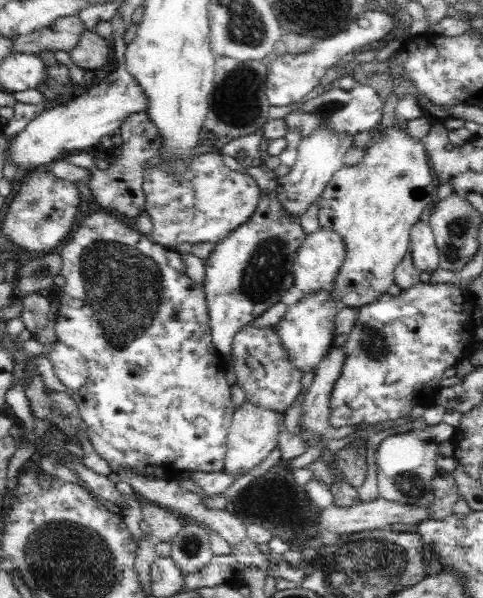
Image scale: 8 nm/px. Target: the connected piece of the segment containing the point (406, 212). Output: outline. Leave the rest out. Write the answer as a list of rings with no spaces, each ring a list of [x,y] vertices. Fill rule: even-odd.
[[[395,115],[391,125],[377,132],[364,148],[363,160],[356,165],[337,169],[318,199],[320,229],[336,231],[346,246],[346,259],[343,259],[342,267],[329,290],[340,305],[358,309],[388,291],[394,282],[395,267],[409,250],[412,227],[420,220],[422,211],[426,207],[431,208],[436,201],[437,185],[426,148],[420,138],[412,138],[400,126],[404,120]]]

